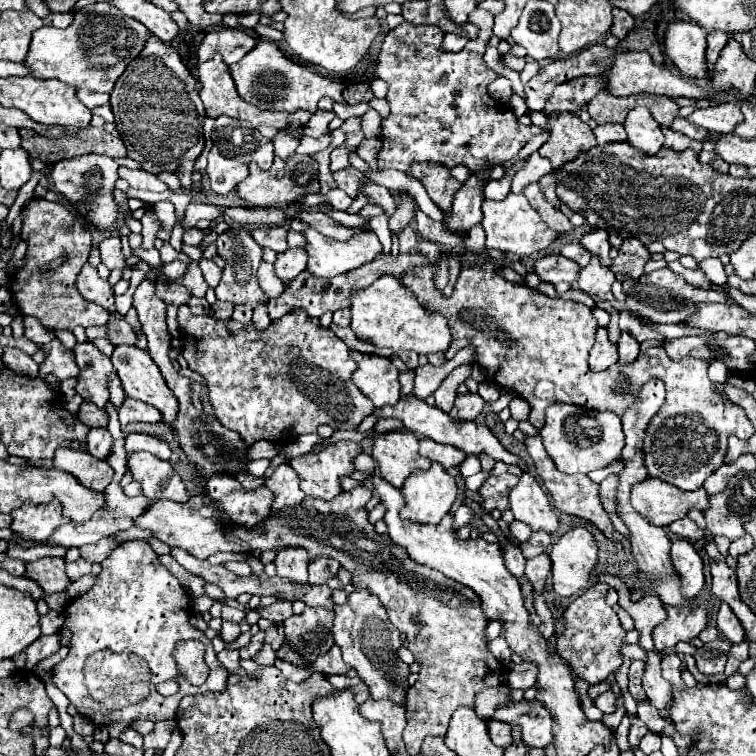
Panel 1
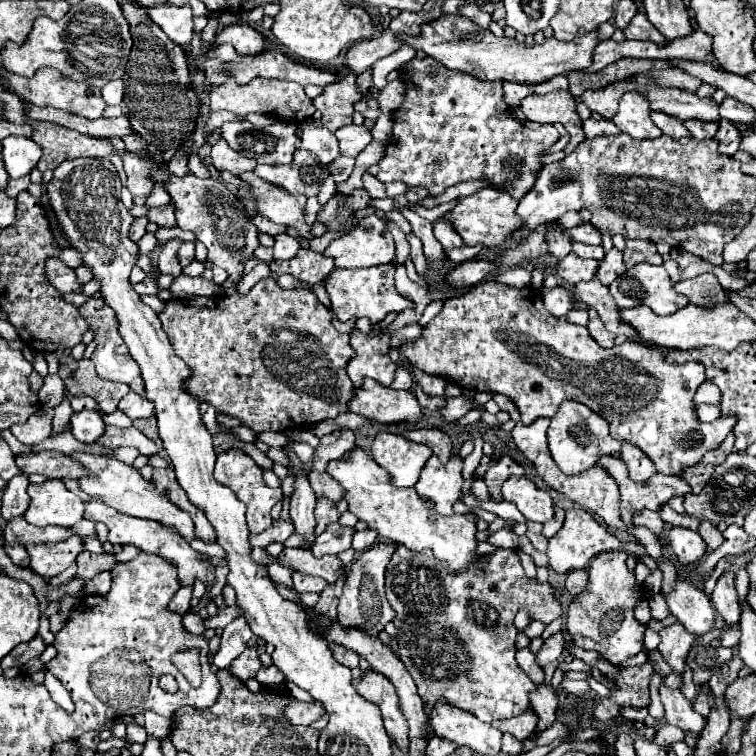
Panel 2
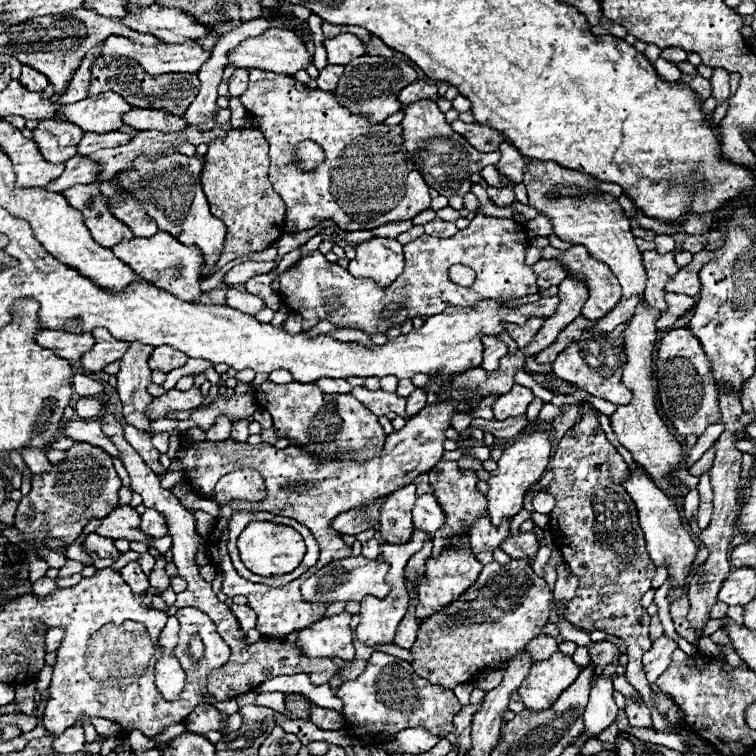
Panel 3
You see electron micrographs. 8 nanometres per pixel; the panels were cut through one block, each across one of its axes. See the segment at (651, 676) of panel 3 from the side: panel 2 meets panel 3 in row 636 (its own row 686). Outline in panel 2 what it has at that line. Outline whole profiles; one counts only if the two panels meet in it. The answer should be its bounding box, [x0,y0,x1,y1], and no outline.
[660,682,706,736]

